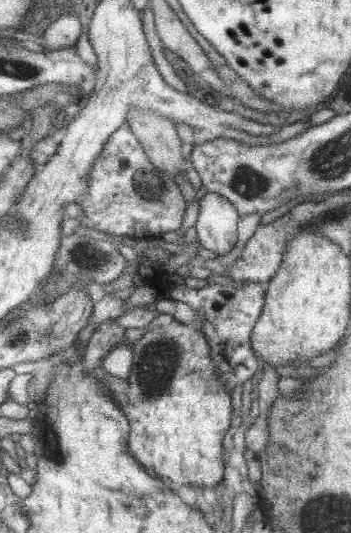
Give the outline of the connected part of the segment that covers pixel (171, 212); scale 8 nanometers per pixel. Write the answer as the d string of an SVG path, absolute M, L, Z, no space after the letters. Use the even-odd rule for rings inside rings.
M128 122L114 131L99 154L98 161L90 171L90 186L79 205L84 213L83 217L77 220L80 220L87 230L103 231L111 236L127 236L138 240L161 239L165 233L181 229L187 213L187 199L181 193L181 187L175 183L169 172L164 172L151 161Z

